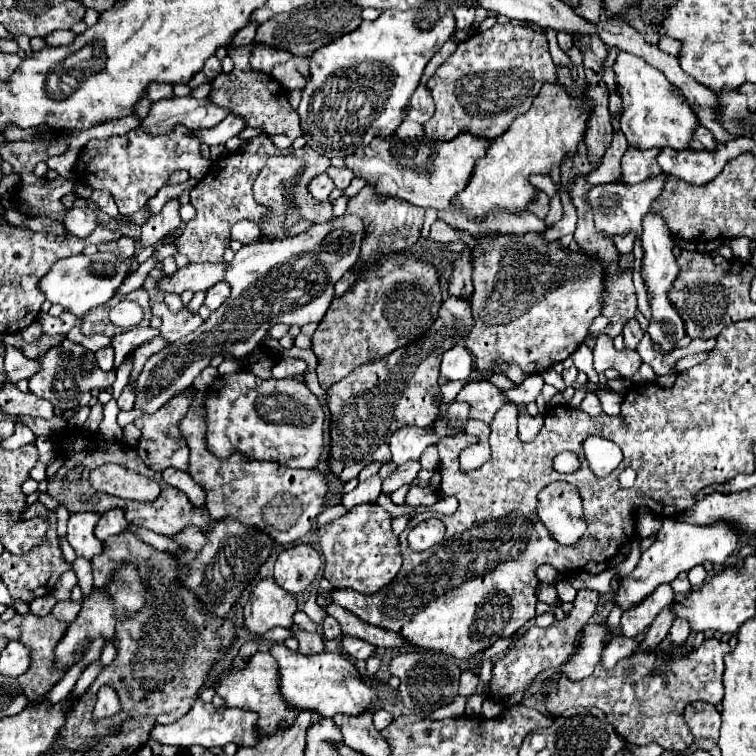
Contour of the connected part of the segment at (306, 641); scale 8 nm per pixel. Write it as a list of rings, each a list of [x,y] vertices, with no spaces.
[[[292,625],[292,631],[294,631],[294,637],[300,641],[300,653],[314,655],[318,651],[326,651],[324,637],[320,633],[306,633],[306,631],[300,631],[296,625]]]

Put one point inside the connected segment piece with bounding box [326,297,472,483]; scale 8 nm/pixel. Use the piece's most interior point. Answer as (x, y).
(366, 407)

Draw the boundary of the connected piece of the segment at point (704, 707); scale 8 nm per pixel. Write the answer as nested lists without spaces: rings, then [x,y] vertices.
[[[694,701],[684,711],[686,725],[694,735],[694,747],[708,753],[718,749],[718,731],[720,731],[720,711],[704,701]]]

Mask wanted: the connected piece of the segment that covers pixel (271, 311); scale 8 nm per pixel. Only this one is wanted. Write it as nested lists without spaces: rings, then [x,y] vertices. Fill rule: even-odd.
[[[344,215],[322,225],[314,225],[310,231],[294,237],[244,245],[234,255],[232,263],[202,263],[202,267],[198,267],[198,263],[190,263],[172,275],[160,277],[154,287],[164,295],[180,295],[184,291],[208,291],[214,283],[224,279],[230,285],[232,295],[224,303],[224,307],[214,311],[202,323],[202,327],[198,327],[188,337],[178,339],[178,343],[168,345],[146,361],[138,377],[134,411],[118,415],[120,427],[126,427],[142,413],[154,413],[168,399],[190,387],[192,381],[202,373],[204,367],[210,365],[216,355],[232,353],[234,357],[244,359],[260,345],[268,327],[276,323],[298,327],[310,321],[318,323],[328,311],[330,301],[334,299],[334,283],[356,263],[362,239],[362,219],[358,219],[358,215]]]

